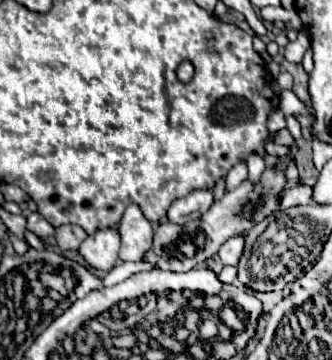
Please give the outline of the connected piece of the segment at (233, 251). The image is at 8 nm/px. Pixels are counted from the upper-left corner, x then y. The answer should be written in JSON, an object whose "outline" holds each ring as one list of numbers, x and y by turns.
{"outline":[[233,236,231,240,227,240,227,242,219,248,219,258,223,260,223,264,233,264,233,266,237,266,237,264,239,264,239,258,241,258,241,254,243,254,243,246,245,246,243,236]]}

